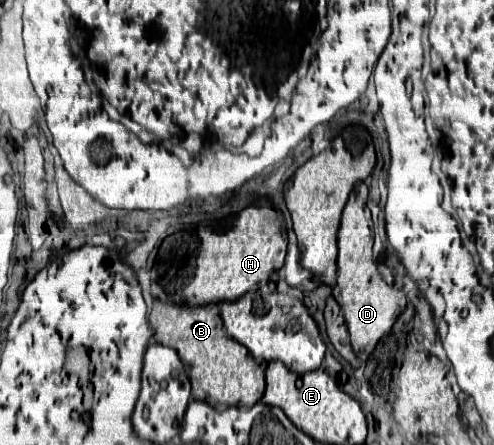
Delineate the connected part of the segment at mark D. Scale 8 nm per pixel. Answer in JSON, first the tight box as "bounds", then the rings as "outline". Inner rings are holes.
{"bounds":[333,183,405,361],"outline":[[[359,183],[343,209],[341,227],[339,227],[339,277],[333,287],[333,297],[339,301],[345,313],[345,321],[351,335],[353,351],[361,361],[365,361],[379,339],[391,331],[393,323],[405,309],[405,293],[395,285],[387,285],[385,279],[377,271],[377,263],[371,255],[373,247],[373,221],[367,209],[367,185]]]}

